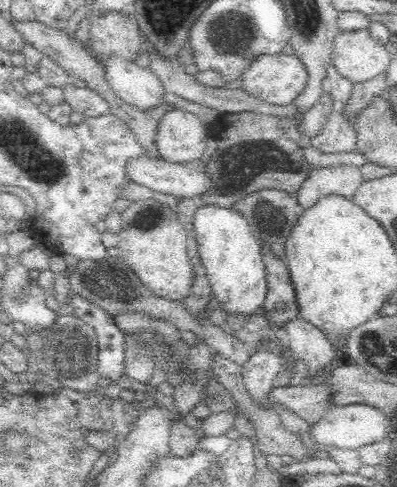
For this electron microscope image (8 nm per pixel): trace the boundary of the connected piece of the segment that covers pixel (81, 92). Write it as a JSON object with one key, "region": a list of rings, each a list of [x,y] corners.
{"region":[[[69,85],[64,91],[64,100],[74,112],[85,117],[100,117],[111,114],[109,103],[89,88]]]}

